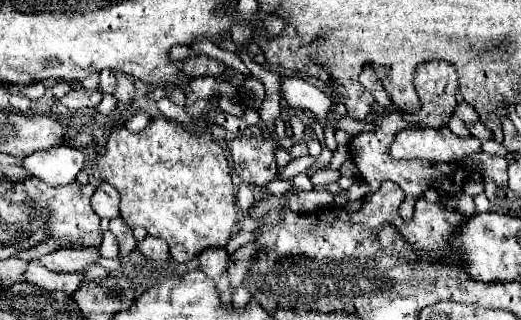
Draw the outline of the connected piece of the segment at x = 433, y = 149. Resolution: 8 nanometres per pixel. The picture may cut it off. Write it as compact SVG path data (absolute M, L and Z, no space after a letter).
M447 127L403 129L389 147L389 155L395 159L425 159L429 163L461 161L475 151L481 151L479 139L457 137Z

